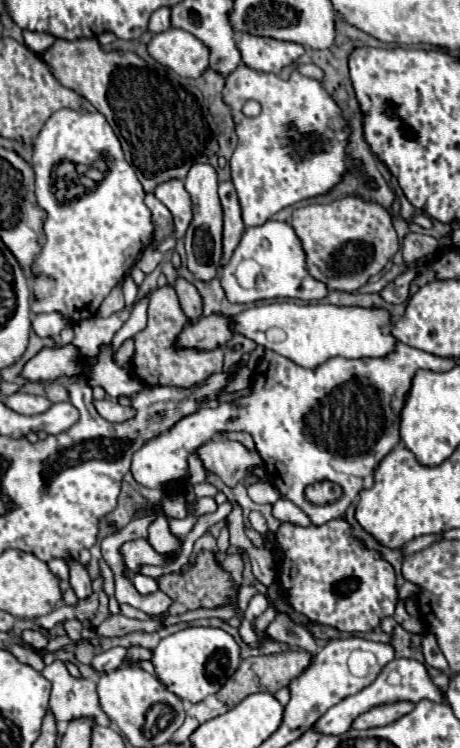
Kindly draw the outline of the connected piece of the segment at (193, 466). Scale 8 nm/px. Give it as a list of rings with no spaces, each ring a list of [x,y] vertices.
[[[191,454],[191,456],[189,456],[189,472],[187,472],[185,480],[205,480],[205,474],[207,474],[207,472],[205,472],[201,460],[199,460],[195,454]]]

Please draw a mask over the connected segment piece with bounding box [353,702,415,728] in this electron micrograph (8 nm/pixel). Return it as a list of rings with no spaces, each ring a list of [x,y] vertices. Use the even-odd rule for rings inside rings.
[[[397,702],[397,704],[385,704],[377,706],[365,714],[361,714],[355,722],[353,728],[375,728],[375,726],[385,726],[391,724],[393,720],[399,720],[401,716],[409,714],[415,706],[411,702]]]

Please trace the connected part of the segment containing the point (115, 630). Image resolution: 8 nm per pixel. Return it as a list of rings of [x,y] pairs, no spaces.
[[[123,614],[109,616],[99,628],[97,634],[103,638],[113,638],[113,636],[123,636],[129,632],[153,632],[163,628],[163,624],[157,618],[147,618],[147,620],[133,620],[125,618]]]

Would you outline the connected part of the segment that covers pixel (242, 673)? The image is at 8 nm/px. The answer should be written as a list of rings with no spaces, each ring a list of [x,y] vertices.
[[[289,650],[289,652],[281,652],[281,654],[269,654],[269,656],[263,654],[263,656],[245,658],[241,662],[241,666],[237,668],[237,672],[223,684],[223,688],[215,696],[223,704],[233,708],[241,700],[245,700],[247,696],[251,696],[255,692],[271,692],[271,694],[275,694],[277,690],[285,688],[293,678],[297,678],[309,664],[311,664],[311,654],[305,652],[305,650]]]

